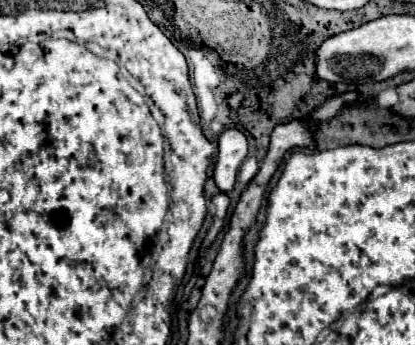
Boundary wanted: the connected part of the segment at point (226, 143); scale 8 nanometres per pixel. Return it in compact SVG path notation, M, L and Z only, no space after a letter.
M229 128L219 138L219 154L213 170L213 180L221 192L231 192L237 182L243 160L247 158L249 142L247 132L241 128Z

